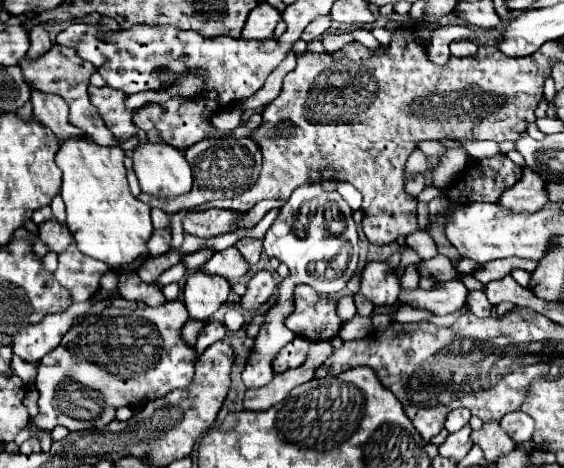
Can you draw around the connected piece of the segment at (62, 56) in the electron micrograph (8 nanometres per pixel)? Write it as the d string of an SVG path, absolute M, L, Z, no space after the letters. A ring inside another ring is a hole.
M54 43L44 55L40 55L34 61L22 59L18 63L22 67L24 79L30 87L40 87L40 91L48 91L48 93L58 93L64 97L64 101L70 107L70 123L76 125L78 129L82 129L88 137L92 137L96 143L100 145L120 145L120 141L114 139L114 135L106 129L104 121L100 119L96 107L92 107L90 97L88 97L88 85L90 85L90 75L96 71L96 67L92 67L92 63L82 61L72 49L62 47L58 43Z

